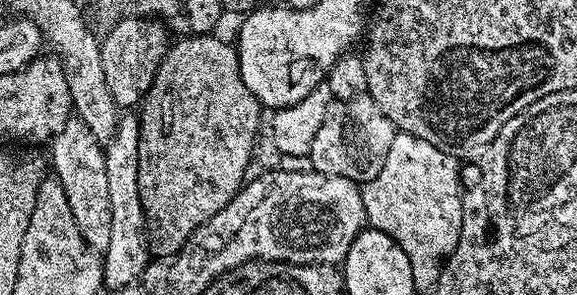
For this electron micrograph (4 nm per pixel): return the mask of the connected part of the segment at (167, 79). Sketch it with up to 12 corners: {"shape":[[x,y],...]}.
{"shape":[[218,34],[170,44],[137,184],[167,261],[239,192],[261,104]]}

